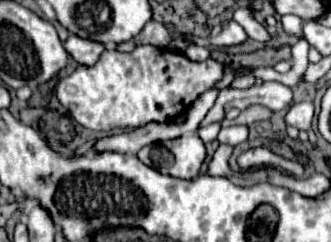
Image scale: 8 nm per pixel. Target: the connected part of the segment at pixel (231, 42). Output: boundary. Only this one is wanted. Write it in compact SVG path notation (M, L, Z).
M235 20L229 22L221 22L219 26L215 26L207 38L207 44L219 46L219 48L227 48L227 46L237 46L243 44L247 40L247 34L243 30L243 26L239 26Z

